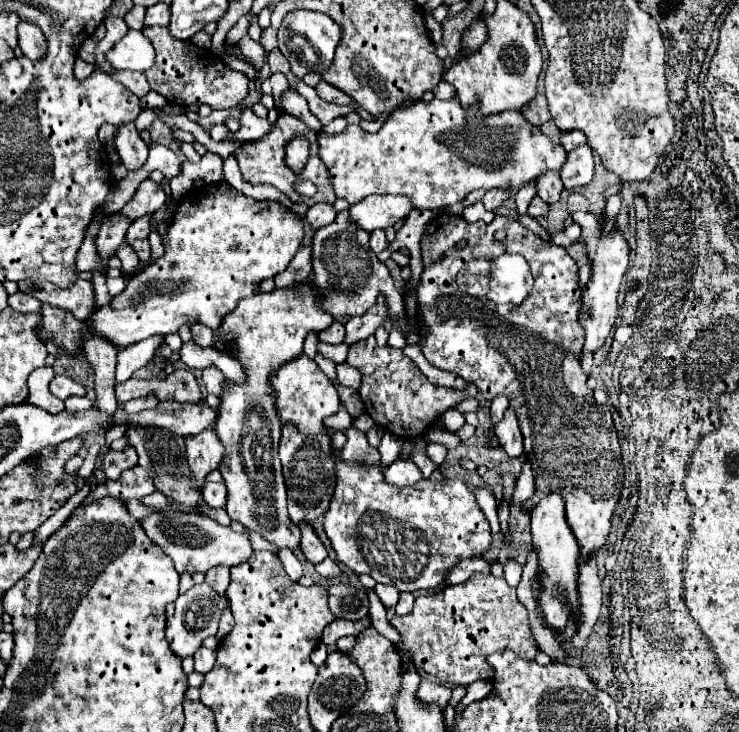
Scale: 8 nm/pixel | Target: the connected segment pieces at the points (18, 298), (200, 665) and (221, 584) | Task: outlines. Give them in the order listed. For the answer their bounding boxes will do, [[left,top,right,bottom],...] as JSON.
[[8,291,42,313],[195,647,217,673],[205,565,230,595]]

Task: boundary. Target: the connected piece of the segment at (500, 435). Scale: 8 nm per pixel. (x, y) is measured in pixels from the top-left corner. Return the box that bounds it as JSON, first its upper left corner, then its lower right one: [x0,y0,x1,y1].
[495,407,523,457]

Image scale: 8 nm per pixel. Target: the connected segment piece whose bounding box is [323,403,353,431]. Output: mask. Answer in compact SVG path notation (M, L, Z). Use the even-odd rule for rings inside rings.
M340 403L339 411L332 416L328 416L323 420L324 425L334 431L344 431L349 428L353 418L348 413L346 407Z

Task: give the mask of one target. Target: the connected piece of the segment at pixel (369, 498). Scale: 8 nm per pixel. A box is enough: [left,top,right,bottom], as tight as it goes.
[323,451,491,593]

